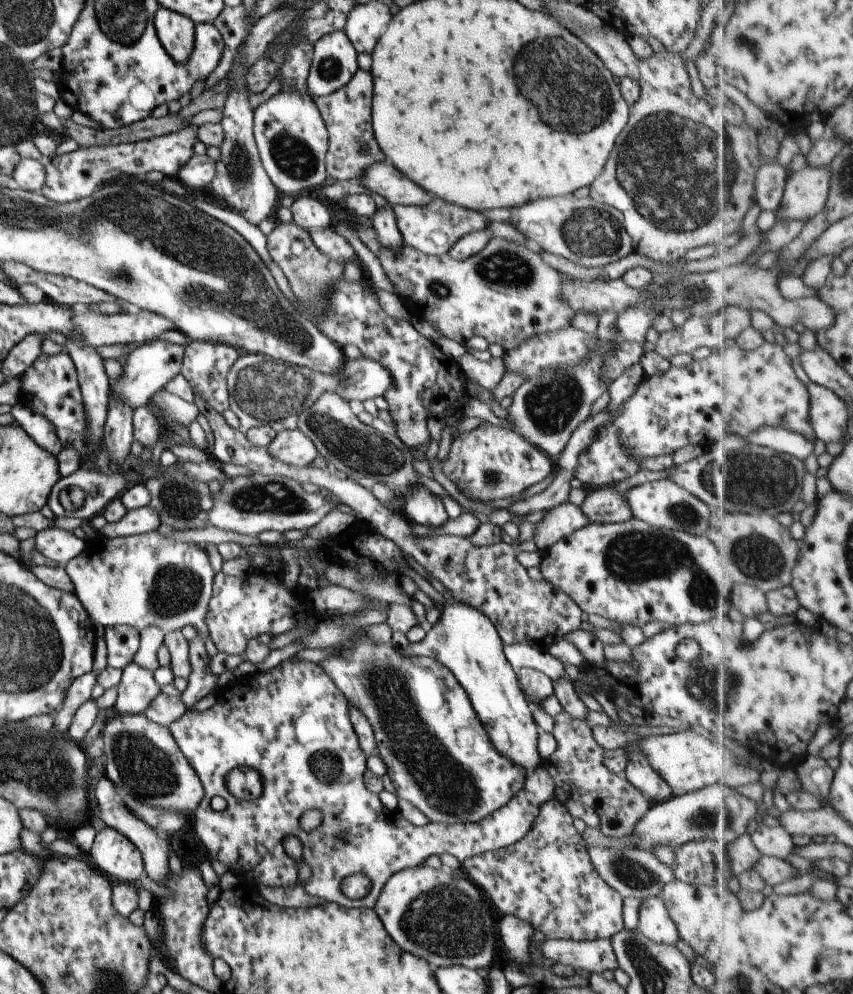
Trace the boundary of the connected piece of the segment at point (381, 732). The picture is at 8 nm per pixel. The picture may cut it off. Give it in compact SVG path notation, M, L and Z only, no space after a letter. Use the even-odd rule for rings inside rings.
M355 631L340 646L326 648L327 655L319 666L347 702L369 721L377 754L385 763L387 775L396 789L395 796L413 804L429 821L446 825L478 822L506 807L525 788L529 773L503 753L499 754L464 688L452 672L433 657L405 656L390 642L375 643L365 631Z

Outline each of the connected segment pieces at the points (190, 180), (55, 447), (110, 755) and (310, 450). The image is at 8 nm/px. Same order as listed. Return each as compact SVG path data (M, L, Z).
M194 154L193 158L177 171L176 179L197 191L206 188L216 176L215 160L207 155Z
M21 404L14 405L11 413L23 432L26 432L26 435L29 435L30 439L34 440L39 448L46 450L48 455L58 457L62 446L55 436L54 428L46 418L35 414L30 408Z
M110 713L101 730L106 755L105 776L118 792L132 792L149 806L175 809L192 816L204 797L196 772L180 751L167 727L146 718L145 713Z
M298 428L278 433L267 450L277 460L296 467L308 467L319 454L313 441Z

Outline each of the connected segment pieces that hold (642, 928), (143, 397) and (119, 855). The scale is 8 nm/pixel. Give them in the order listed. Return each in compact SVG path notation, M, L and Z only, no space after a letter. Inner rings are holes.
M651 897L642 902L636 930L655 944L675 946L680 939L675 923L658 897Z
M153 340L138 345L137 348L130 351L127 358L124 358L122 378L111 384L110 394L116 395L133 410L148 404L153 395L156 395L172 378L181 373L184 354L184 346L166 342L166 340Z
M104 827L98 831L93 848L89 853L92 856L92 863L95 869L106 875L110 874L112 878L116 878L120 882L135 882L137 884L140 878L144 876L145 867L138 848L126 836L123 836L115 829Z

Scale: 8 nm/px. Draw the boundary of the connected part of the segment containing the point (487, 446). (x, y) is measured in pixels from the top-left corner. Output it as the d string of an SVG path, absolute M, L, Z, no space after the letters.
M483 421L475 430L454 438L450 446L450 454L442 464L443 474L459 491L470 492L474 498L482 502L523 493L534 484L542 482L554 469L556 469L555 461L525 437L486 421Z

